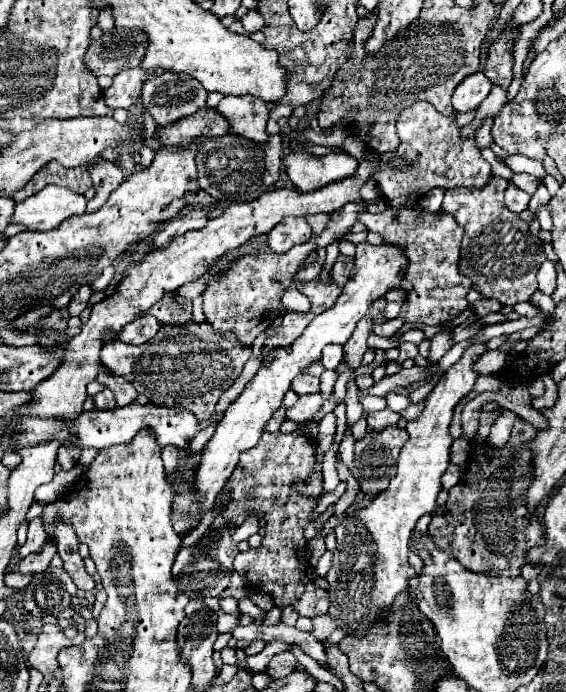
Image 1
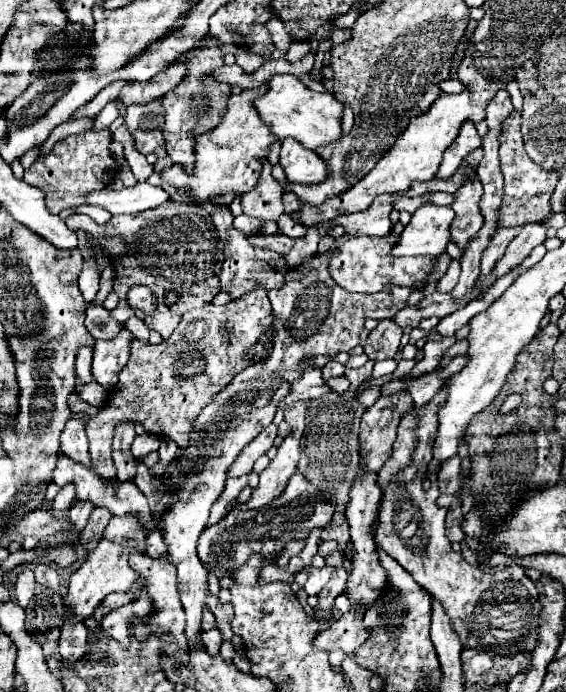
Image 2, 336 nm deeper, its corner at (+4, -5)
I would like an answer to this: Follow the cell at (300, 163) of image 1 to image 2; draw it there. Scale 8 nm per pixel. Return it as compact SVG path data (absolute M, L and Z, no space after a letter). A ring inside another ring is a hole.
M286 138L282 142L280 166L286 172L288 182L314 184L322 182L322 178L326 176L326 162L322 162L322 158L318 158L316 152L298 146L294 138Z

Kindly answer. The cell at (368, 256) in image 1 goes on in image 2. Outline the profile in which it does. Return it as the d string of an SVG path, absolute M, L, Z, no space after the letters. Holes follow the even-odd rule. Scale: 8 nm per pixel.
M424 204L414 214L410 224L404 228L398 246L394 246L394 256L440 256L446 252L446 244L450 242L450 222L454 220L454 210L450 206Z

